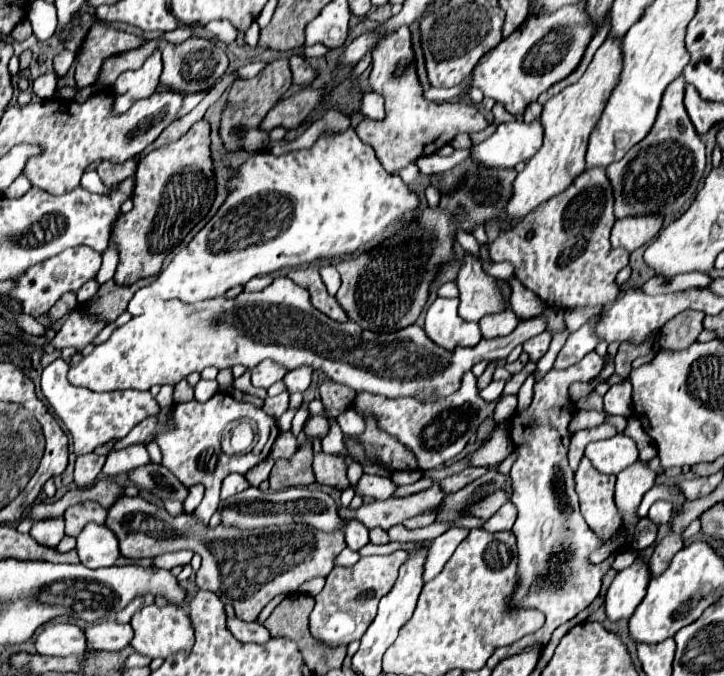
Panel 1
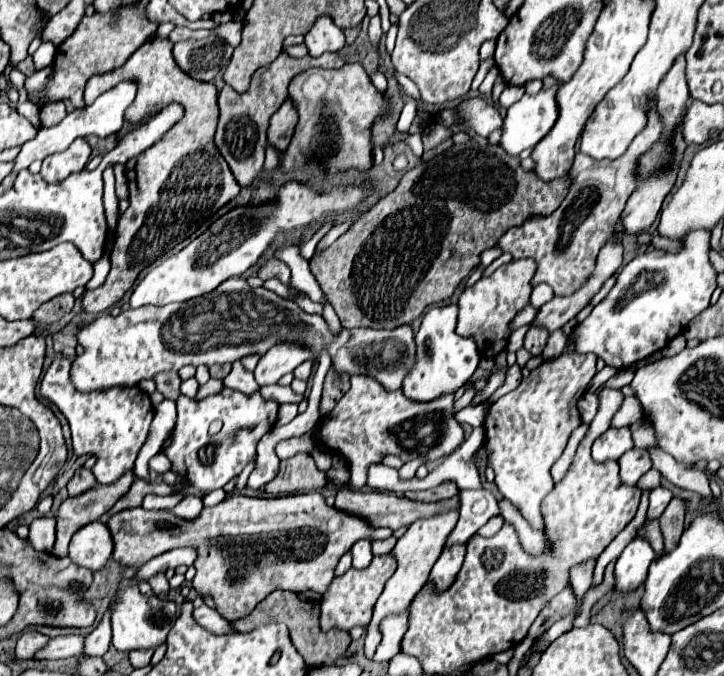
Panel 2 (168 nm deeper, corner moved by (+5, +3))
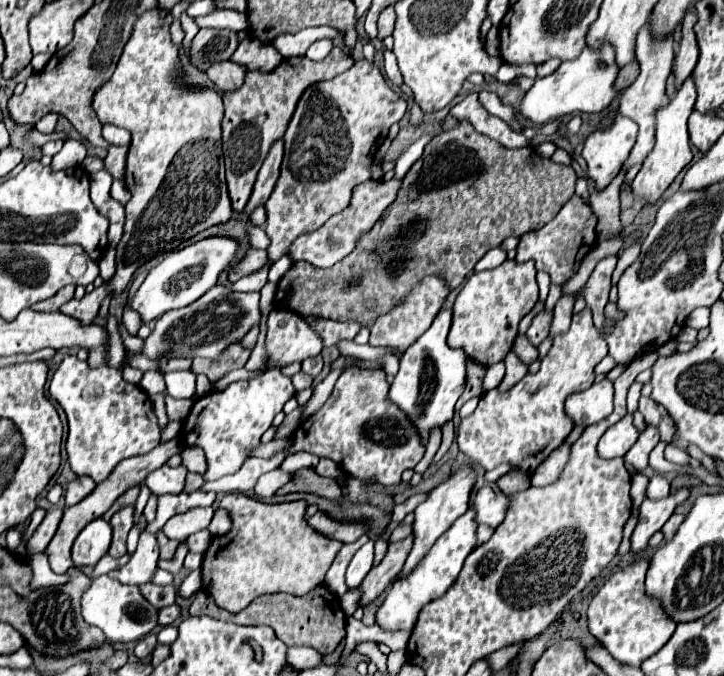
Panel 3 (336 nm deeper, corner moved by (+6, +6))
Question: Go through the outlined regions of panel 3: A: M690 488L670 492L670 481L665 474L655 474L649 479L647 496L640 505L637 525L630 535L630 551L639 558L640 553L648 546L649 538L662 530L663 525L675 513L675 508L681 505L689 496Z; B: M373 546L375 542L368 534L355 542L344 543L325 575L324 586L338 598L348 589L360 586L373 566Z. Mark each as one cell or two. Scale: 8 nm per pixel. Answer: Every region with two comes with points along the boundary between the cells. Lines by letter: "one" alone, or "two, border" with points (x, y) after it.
A: two, border (670, 492), (660, 499), (655, 500), (645, 497)
B: two, border (370, 539), (352, 556), (345, 570), (345, 582), (348, 588)

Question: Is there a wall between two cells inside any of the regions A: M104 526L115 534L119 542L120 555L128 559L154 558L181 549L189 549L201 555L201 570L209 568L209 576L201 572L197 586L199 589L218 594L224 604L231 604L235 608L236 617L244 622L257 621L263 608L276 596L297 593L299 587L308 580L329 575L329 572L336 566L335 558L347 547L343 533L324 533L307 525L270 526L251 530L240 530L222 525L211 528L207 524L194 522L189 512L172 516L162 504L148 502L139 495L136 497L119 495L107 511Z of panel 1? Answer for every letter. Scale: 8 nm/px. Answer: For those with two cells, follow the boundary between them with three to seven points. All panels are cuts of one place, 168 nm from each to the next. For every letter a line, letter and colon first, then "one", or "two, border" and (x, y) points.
A: one

